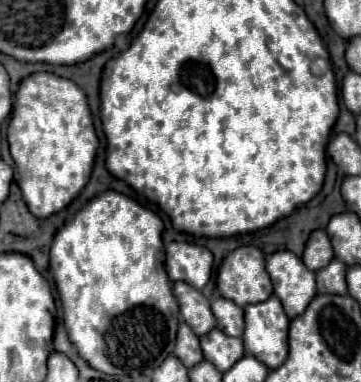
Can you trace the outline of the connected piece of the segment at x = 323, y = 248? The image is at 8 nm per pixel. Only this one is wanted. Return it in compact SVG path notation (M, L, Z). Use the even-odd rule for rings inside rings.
M322 229L312 231L306 241L304 253L302 253L304 265L310 271L318 271L320 267L326 267L332 257L334 257L334 251L332 251L332 245L330 245L326 231L322 231Z

